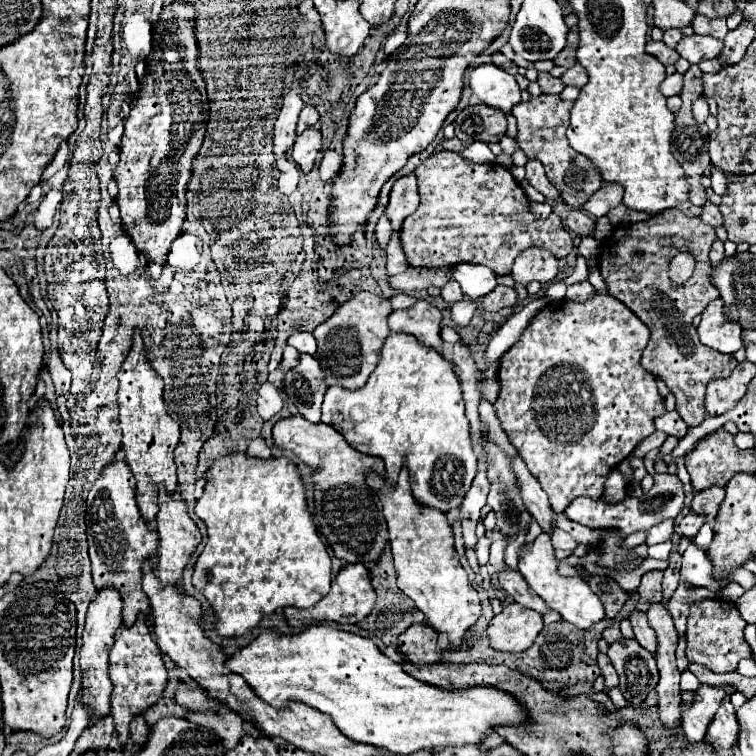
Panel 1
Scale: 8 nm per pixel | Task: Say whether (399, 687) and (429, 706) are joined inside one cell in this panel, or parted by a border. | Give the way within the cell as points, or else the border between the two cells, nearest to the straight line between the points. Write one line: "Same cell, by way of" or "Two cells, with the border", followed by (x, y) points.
Same cell, by way of (412, 693)

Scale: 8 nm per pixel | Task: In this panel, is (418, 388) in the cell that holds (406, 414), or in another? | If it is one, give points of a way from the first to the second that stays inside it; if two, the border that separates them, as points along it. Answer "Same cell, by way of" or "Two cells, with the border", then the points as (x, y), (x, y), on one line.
Same cell, by way of (419, 404)

